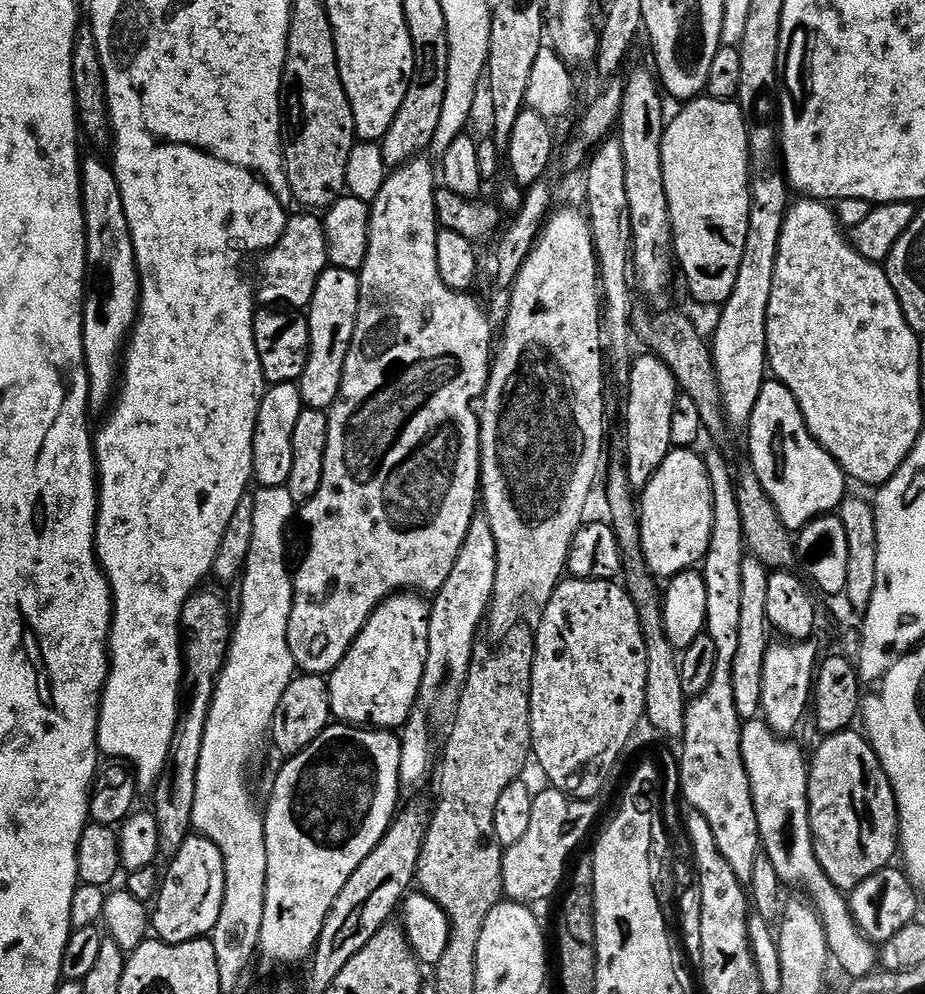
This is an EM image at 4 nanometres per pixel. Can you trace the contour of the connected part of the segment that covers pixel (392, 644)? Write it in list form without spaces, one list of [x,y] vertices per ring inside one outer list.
[[[397,594],[383,600],[377,608],[370,614],[370,618],[366,622],[366,626],[362,626],[362,630],[358,634],[358,638],[354,638],[354,642],[350,646],[350,650],[342,658],[342,662],[338,662],[338,666],[327,677],[328,681],[328,701],[332,707],[332,715],[337,721],[343,722],[349,726],[367,726],[372,730],[400,730],[408,723],[412,707],[416,705],[416,699],[420,697],[420,687],[422,686],[422,674],[426,670],[426,658],[428,657],[428,613],[430,604],[423,595],[420,594]]]

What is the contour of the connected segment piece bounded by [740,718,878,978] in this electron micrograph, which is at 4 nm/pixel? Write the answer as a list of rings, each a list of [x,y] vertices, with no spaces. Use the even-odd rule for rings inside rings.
[[[757,718],[749,720],[741,727],[740,730],[740,750],[742,752],[742,762],[746,768],[746,774],[750,780],[750,790],[752,791],[752,801],[754,802],[754,810],[758,814],[758,830],[760,831],[760,846],[762,852],[769,856],[770,862],[774,864],[775,870],[777,870],[777,876],[780,879],[781,885],[788,886],[788,884],[801,884],[804,887],[803,895],[807,897],[811,905],[816,909],[817,916],[821,920],[822,929],[825,930],[826,942],[828,943],[828,949],[831,952],[831,959],[837,964],[840,963],[840,968],[844,972],[849,972],[849,977],[857,978],[861,976],[867,976],[877,967],[878,964],[878,948],[873,944],[871,940],[867,940],[860,928],[854,922],[852,917],[852,911],[848,905],[848,896],[838,887],[834,886],[834,882],[830,882],[830,878],[822,870],[822,866],[818,862],[816,857],[816,843],[812,841],[812,823],[808,817],[808,765],[809,761],[806,759],[806,752],[799,748],[796,744],[791,744],[791,739],[785,738],[783,735],[777,734],[774,729],[768,725],[768,721],[763,718]]]

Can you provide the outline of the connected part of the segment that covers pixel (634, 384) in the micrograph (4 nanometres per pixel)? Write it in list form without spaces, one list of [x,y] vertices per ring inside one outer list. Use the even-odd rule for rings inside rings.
[[[644,354],[631,361],[626,373],[628,401],[624,404],[624,453],[628,477],[633,490],[643,490],[654,478],[658,466],[666,462],[672,451],[670,425],[674,422],[674,402],[678,389],[674,374],[655,354]]]

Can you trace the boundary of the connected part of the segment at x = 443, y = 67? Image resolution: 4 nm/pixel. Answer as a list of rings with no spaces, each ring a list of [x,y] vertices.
[[[410,32],[414,46],[414,74],[408,83],[407,96],[398,112],[394,126],[381,141],[383,161],[390,170],[395,170],[409,160],[425,153],[434,138],[440,119],[447,84],[449,44],[447,32]]]

